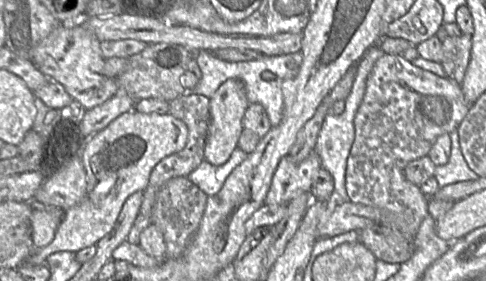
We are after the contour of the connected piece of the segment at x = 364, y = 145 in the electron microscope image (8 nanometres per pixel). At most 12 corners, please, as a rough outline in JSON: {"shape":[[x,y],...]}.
{"shape":[[382,55],[354,118],[349,201],[413,240],[405,178],[470,107],[461,85]]}

